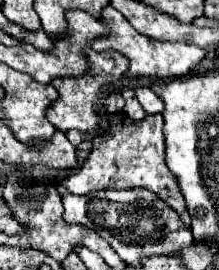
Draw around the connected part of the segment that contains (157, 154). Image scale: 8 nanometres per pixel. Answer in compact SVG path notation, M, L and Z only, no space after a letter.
M123 112L109 116L109 128L93 140L91 154L85 164L61 180L71 194L83 196L97 190L113 188L113 190L129 190L129 188L147 188L165 200L181 218L189 216L185 198L179 190L175 174L165 164L165 140L163 140L163 116L153 114L145 116L141 122L133 122Z

